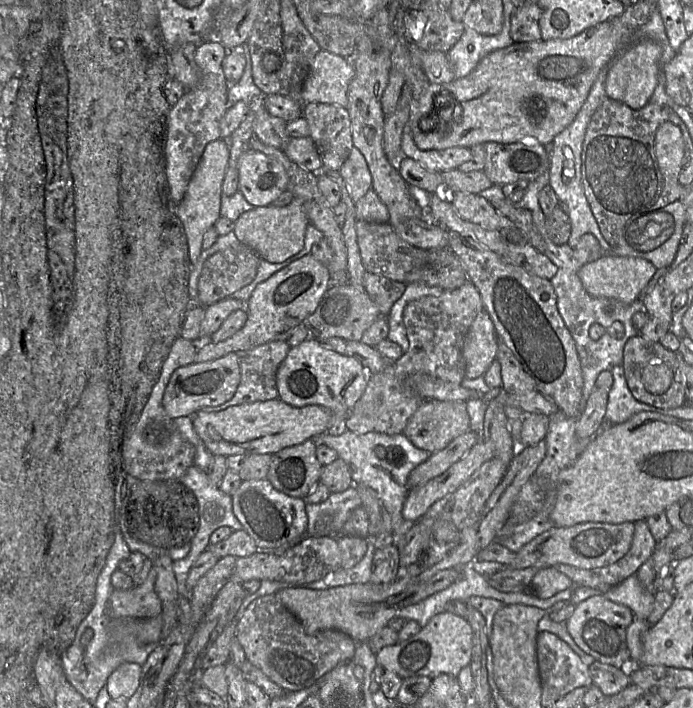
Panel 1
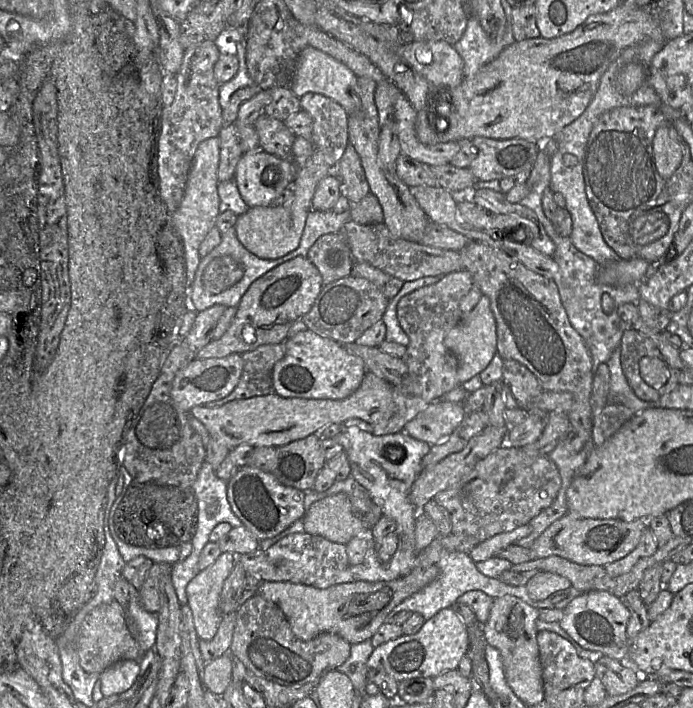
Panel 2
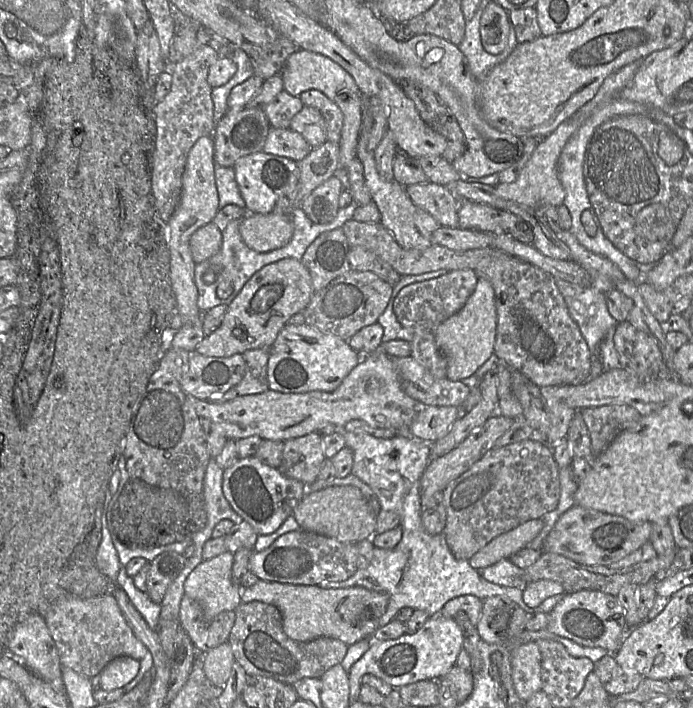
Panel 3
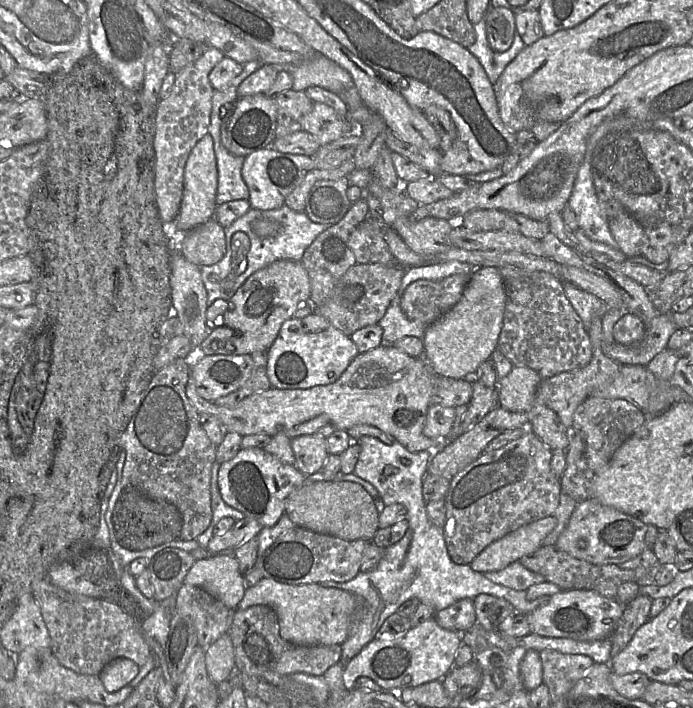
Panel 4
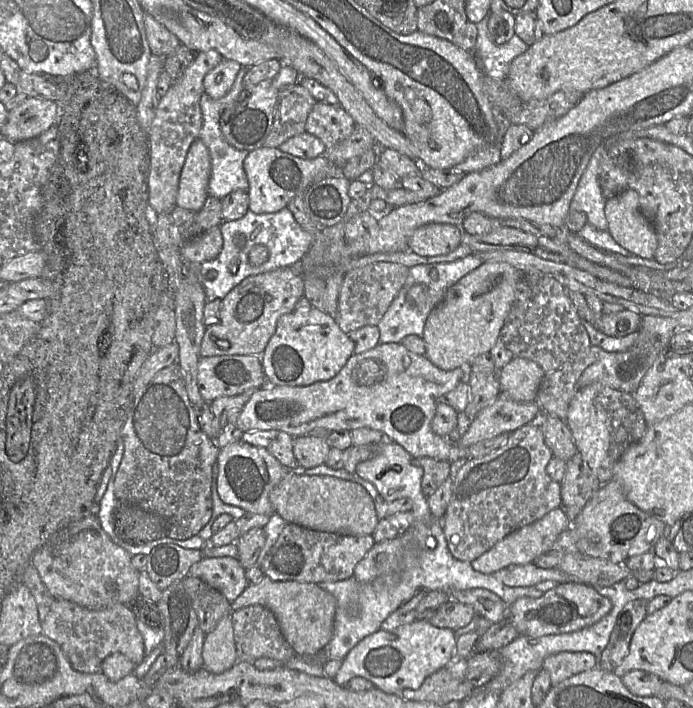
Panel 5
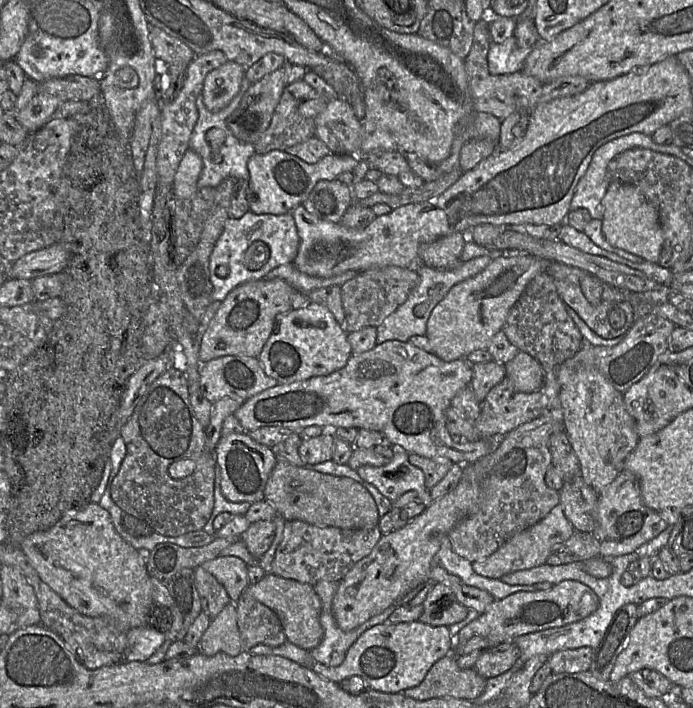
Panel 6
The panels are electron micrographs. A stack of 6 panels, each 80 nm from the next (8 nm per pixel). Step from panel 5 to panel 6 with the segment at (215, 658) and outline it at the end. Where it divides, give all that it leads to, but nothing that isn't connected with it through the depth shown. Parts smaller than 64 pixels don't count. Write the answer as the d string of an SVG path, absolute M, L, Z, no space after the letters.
M233 602L228 603L222 611L210 621L202 635L199 652L206 656L226 653L237 656L243 651L243 645L237 624L237 611Z

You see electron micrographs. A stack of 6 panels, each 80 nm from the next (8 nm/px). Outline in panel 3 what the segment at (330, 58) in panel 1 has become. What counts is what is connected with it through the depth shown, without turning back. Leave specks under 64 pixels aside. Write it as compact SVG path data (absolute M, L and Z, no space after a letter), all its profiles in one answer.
M299 48L291 54L281 72L284 90L293 96L299 96L307 90L319 90L335 102L343 113L341 130L339 168L345 168L357 157L359 130L361 127L363 103L362 95L353 77L340 65L319 53Z

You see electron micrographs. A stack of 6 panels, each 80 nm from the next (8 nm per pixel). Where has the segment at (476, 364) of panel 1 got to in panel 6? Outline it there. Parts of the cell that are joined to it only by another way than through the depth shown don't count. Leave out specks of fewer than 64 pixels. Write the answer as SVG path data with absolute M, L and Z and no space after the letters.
M501 253L492 256L489 265L480 273L454 285L436 305L427 322L426 336L432 346L432 353L449 362L466 358L475 350L487 350L493 336L502 330L511 308L526 286L536 275L545 272L550 262L552 261L529 253Z

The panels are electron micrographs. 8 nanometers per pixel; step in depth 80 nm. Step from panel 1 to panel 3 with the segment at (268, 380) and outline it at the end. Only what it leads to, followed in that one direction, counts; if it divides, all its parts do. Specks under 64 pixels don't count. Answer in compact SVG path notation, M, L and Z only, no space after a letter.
M270 347L248 350L242 355L246 363L242 380L224 394L212 399L213 402L221 404L241 396L258 394L270 389L267 378Z

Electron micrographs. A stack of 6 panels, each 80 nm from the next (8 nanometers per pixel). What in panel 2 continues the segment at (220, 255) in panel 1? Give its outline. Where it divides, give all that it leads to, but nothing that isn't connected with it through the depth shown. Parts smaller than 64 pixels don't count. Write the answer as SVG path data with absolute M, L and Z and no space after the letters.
M231 256L213 259L203 275L204 290L210 294L220 294L237 284L244 276L243 265Z

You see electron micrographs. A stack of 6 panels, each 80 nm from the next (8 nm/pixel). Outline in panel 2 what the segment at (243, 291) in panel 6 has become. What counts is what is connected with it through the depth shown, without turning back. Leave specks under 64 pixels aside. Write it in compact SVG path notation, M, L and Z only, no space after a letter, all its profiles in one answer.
M298 256L276 266L250 285L237 306L235 317L227 331L221 338L211 340L200 349L196 357L199 359L221 358L233 353L242 354L252 351L264 344L284 343L292 325L311 310L322 288L322 277L318 269L306 257Z

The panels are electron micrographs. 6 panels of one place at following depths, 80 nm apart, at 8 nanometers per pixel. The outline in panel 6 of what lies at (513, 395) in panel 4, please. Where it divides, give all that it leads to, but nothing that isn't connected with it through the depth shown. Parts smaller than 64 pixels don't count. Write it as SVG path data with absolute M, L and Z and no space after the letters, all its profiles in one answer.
M519 351L505 364L506 377L518 392L531 393L540 390L545 378L541 364L530 354Z

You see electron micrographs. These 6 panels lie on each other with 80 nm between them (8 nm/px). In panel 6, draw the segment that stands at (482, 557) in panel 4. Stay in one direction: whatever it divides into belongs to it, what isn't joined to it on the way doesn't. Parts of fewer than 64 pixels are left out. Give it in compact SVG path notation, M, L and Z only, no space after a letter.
M559 503L540 521L510 537L493 554L472 562L472 568L483 577L500 579L502 576L515 571L540 566L545 564L554 547L567 541L574 532L575 529L566 518L563 507Z

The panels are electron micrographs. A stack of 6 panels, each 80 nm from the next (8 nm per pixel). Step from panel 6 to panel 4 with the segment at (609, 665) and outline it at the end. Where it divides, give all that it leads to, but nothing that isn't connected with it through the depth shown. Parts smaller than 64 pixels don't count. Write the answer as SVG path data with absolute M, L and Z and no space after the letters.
M638 594L624 606L623 615L611 635L611 658L619 654L630 642L634 633L649 620L653 599Z

